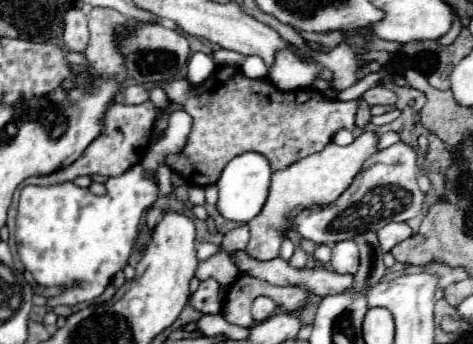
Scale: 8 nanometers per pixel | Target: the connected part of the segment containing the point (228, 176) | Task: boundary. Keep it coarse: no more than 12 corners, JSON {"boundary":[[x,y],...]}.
{"boundary":[[244,152],[222,170],[218,212],[250,222],[270,188],[270,162]]}

